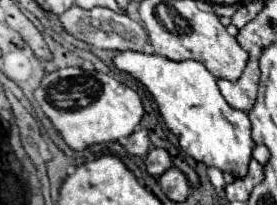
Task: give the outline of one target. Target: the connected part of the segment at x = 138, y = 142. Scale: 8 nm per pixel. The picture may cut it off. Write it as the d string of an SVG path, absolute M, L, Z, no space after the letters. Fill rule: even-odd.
M137 127L137 129L123 141L123 147L127 149L127 153L131 153L131 155L141 155L141 157L147 155L149 145L151 145L151 143L149 143L149 135L147 135L147 131L141 129L141 127Z

